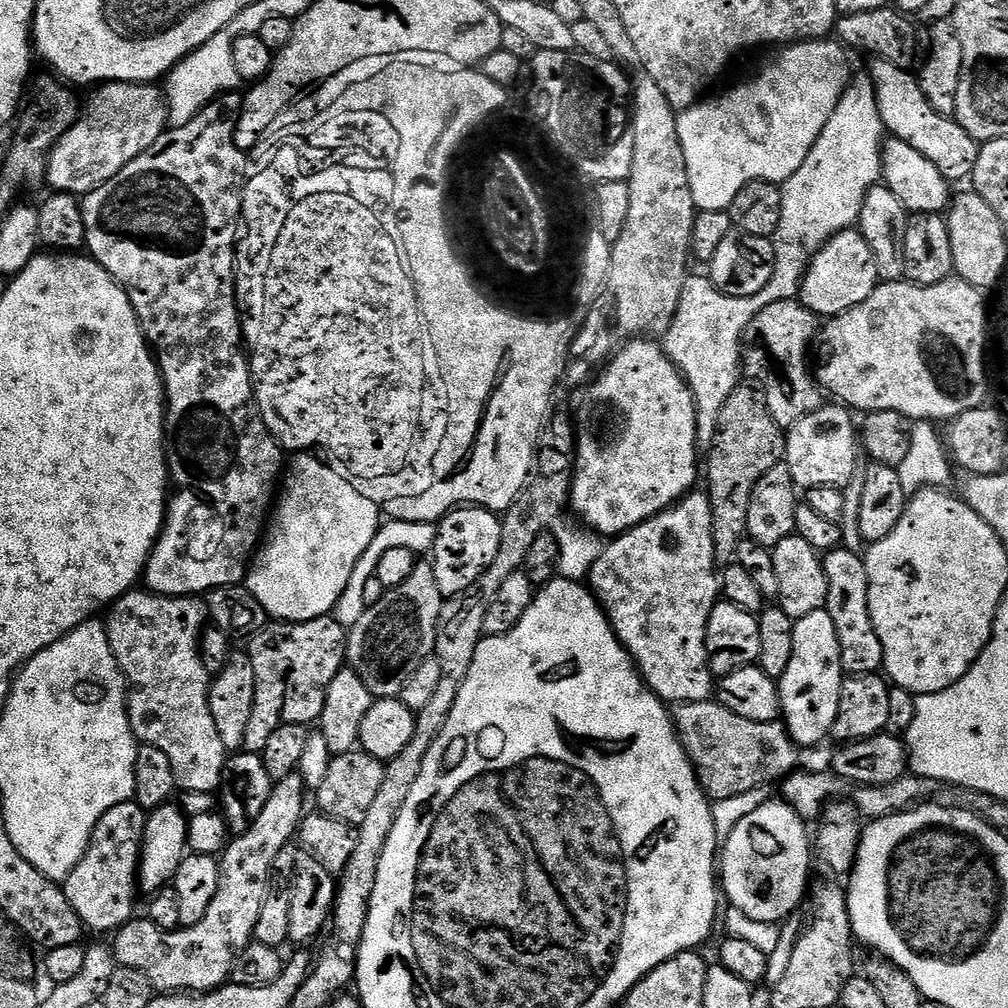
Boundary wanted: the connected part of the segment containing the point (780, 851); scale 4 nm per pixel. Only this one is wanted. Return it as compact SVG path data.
M769 802L759 806L753 813L747 814L746 818L743 818L738 826L735 826L734 832L730 835L729 840L722 845L722 851L718 856L718 876L722 881L722 892L723 895L724 892L728 895L729 901L727 903L731 907L742 910L742 914L746 914L746 918L754 918L754 922L766 922L767 924L780 924L795 913L792 911L803 902L804 891L808 888L808 867L811 866L812 860L814 864L814 848L810 843L810 832L808 836L808 832L804 828L807 828L805 820L789 804L783 802Z

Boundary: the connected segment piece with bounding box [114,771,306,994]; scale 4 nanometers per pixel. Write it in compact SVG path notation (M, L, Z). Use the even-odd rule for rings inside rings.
M299 771L275 781L270 799L252 828L246 834L232 836L219 857L218 890L214 902L210 902L210 910L206 910L206 918L197 924L181 926L175 932L164 932L147 918L129 920L115 933L117 965L146 974L160 994L213 992L229 983L236 960L253 943L262 902L266 902L273 883L272 868L274 872L282 856L280 851L294 840L305 820L304 795L304 779Z

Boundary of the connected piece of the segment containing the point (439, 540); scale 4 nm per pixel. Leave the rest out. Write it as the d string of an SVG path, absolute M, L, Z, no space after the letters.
M461 506L453 508L443 520L436 524L436 541L430 553L430 563L434 570L434 578L438 581L438 590L446 598L462 594L494 562L498 554L498 546L502 546L502 520L495 512L489 508L478 508L475 506Z

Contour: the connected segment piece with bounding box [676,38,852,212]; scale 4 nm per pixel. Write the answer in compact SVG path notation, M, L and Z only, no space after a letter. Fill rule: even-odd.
M830 38L797 41L779 52L779 55L770 55L753 70L752 75L724 96L710 102L701 101L677 115L691 197L699 211L727 211L738 191L752 181L783 184L793 177L840 105L851 81L852 69L847 56L849 53L839 41Z

